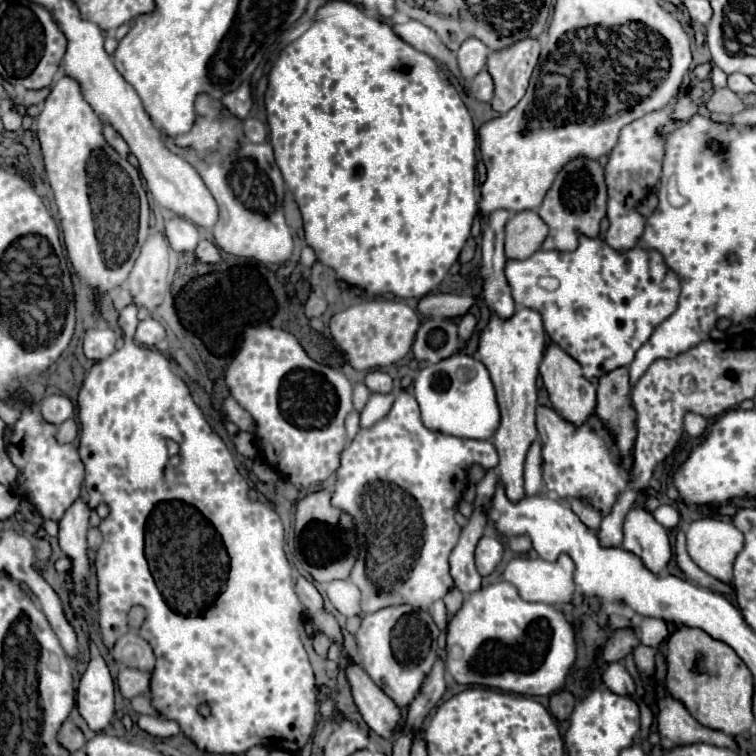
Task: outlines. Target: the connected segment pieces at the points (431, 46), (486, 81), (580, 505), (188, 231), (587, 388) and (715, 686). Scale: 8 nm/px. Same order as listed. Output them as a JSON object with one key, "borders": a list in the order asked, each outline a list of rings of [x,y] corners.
{"borders":[[[[408,20],[404,24],[392,24],[392,30],[410,46],[414,46],[420,52],[426,52],[428,56],[440,60],[442,64],[448,64],[448,68],[454,72],[454,76],[458,76],[462,80],[462,76],[458,74],[458,64],[456,64],[456,54],[450,52],[438,38],[436,34],[424,26],[418,20]]],[[[482,70],[478,76],[470,80],[470,92],[480,102],[490,102],[494,96],[494,82],[490,82],[488,70]]],[[[572,500],[572,502],[570,502],[570,508],[572,508],[572,512],[580,518],[580,522],[582,522],[588,530],[598,530],[602,516],[600,516],[592,506],[588,506],[588,504],[582,502],[582,500]]],[[[172,218],[166,222],[166,238],[176,252],[192,252],[200,240],[200,234],[190,220]]],[[[550,344],[540,362],[540,376],[550,394],[550,402],[554,406],[554,410],[578,426],[584,424],[586,418],[596,408],[596,388],[582,376],[582,368],[578,366],[578,362],[574,358],[570,358],[558,344]]],[[[678,626],[670,634],[666,648],[666,688],[702,726],[722,730],[730,736],[748,732],[752,728],[754,676],[726,642],[712,638],[700,628]]]]}

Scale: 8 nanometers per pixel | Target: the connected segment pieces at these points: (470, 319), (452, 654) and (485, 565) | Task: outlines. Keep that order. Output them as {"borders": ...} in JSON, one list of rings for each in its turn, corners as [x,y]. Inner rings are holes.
{"borders":[[[[466,314],[462,316],[460,324],[458,324],[458,334],[464,338],[464,340],[470,340],[470,336],[474,334],[476,330],[476,318],[472,314]]],[[[510,582],[470,594],[448,624],[446,668],[458,684],[482,684],[524,696],[558,692],[576,660],[576,634],[566,614],[550,604],[526,602]]],[[[482,536],[476,546],[476,568],[480,576],[488,576],[490,572],[494,572],[500,558],[502,558],[502,544],[496,538]]]]}

